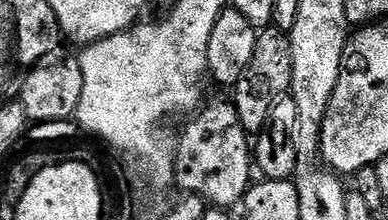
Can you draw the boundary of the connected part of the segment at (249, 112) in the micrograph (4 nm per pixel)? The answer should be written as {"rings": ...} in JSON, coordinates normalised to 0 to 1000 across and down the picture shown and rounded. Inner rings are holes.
{"rings":[[[693,118],[665,159],[657,191],[657,245],[637,318],[621,341],[621,368],[606,391],[611,418],[595,441],[595,468],[616,518],[616,555],[634,609],[670,609],[693,559],[693,514],[732,436],[747,432],[755,395],[755,250],[742,159],[722,132]]]}

